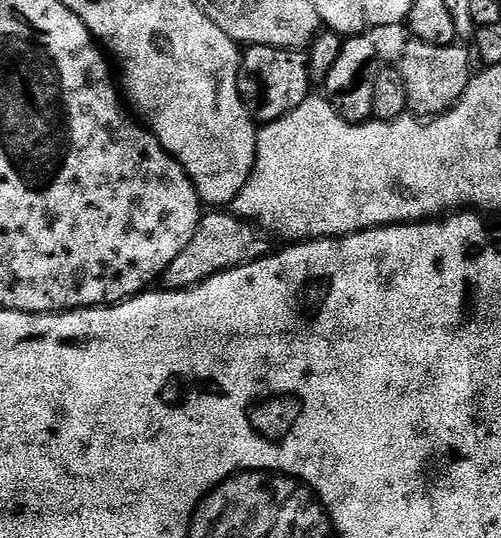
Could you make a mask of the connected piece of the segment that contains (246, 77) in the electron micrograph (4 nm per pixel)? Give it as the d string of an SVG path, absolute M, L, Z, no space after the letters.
M247 46L241 52L238 60L238 96L246 107L250 118L255 124L265 125L274 123L277 119L292 113L305 99L311 98L311 75L308 70L308 59L302 51L288 51L281 47L252 47Z

